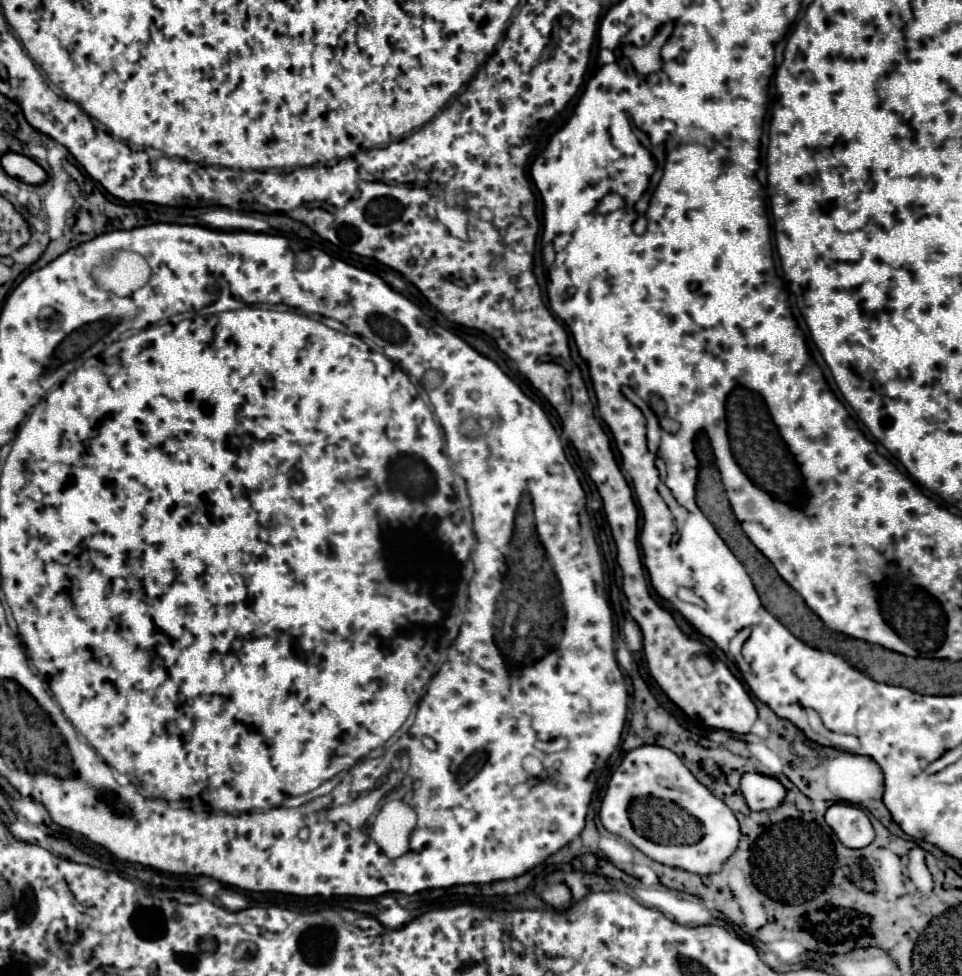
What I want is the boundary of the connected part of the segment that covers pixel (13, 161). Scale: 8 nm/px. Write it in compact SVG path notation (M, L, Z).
M5 152L1 156L1 166L9 176L19 178L27 184L41 184L47 178L45 170L37 162L29 160L23 154L17 154L17 152Z

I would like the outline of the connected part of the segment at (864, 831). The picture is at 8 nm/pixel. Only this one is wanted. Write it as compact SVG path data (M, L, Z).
M833 804L827 810L827 824L846 847L860 849L875 838L875 831L867 814L851 804Z

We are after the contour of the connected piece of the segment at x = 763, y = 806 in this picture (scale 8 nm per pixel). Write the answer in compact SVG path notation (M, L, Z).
M751 772L741 776L739 788L745 798L745 804L753 812L779 808L787 794L785 786L777 778L765 776L765 774L751 774Z

